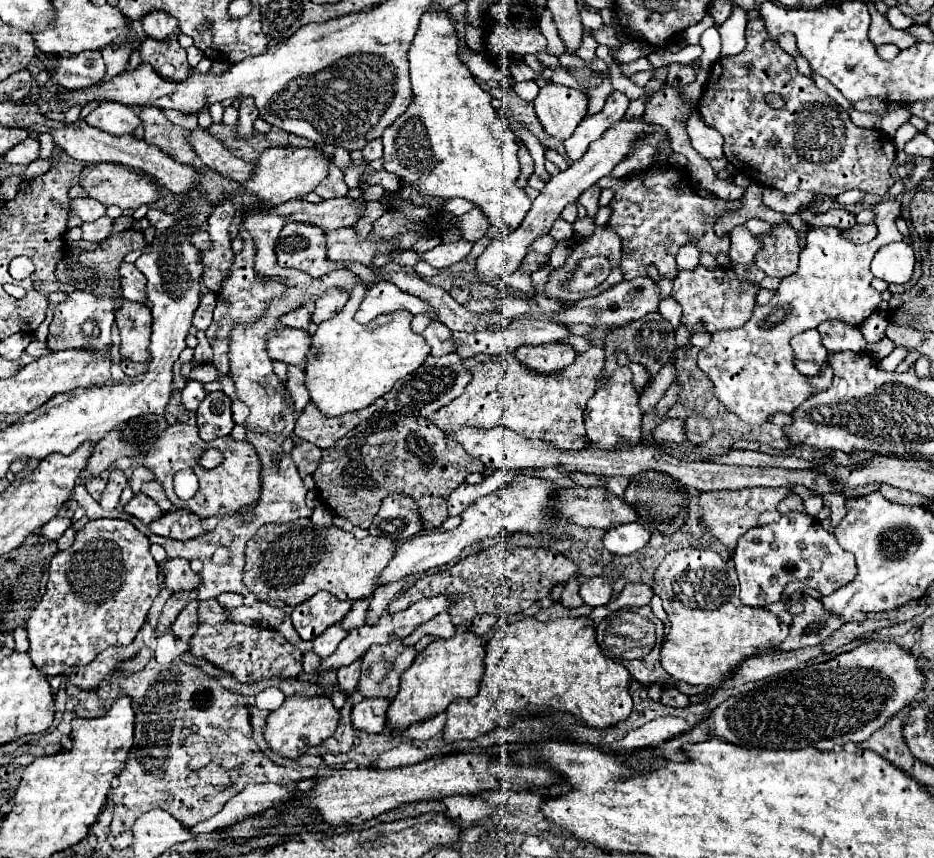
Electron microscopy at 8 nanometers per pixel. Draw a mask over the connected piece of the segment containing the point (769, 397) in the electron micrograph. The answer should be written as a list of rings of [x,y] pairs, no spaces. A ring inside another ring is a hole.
[[[890,199],[880,201],[872,207],[872,211],[874,211],[874,223],[878,227],[878,235],[868,243],[856,245],[850,239],[844,239],[842,229],[838,227],[812,227],[806,235],[806,249],[800,253],[798,271],[782,279],[772,301],[762,307],[756,305],[750,321],[744,327],[738,327],[732,331],[716,331],[712,335],[710,345],[698,351],[698,367],[712,379],[716,387],[716,397],[724,403],[728,411],[734,411],[746,423],[762,425],[774,413],[790,415],[812,393],[822,391],[832,383],[832,369],[822,371],[822,375],[818,377],[806,377],[794,369],[794,353],[790,349],[790,337],[794,337],[804,329],[816,329],[824,321],[842,321],[842,323],[850,323],[852,327],[858,327],[866,317],[870,317],[876,311],[880,303],[880,293],[870,285],[874,279],[870,271],[870,261],[874,259],[876,251],[882,245],[888,245],[890,241],[902,241],[902,235],[896,229],[896,219],[900,217],[900,203]]]

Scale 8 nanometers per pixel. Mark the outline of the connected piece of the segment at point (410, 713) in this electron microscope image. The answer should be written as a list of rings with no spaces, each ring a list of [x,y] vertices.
[[[456,631],[450,639],[436,639],[430,643],[402,675],[400,691],[390,701],[388,725],[392,731],[406,731],[414,723],[422,723],[442,711],[460,697],[474,697],[484,671],[484,645],[482,639],[470,631]]]

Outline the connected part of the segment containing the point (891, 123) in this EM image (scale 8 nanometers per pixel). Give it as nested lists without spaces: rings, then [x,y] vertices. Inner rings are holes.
[[[888,105],[888,109],[886,109],[886,113],[882,115],[882,131],[886,131],[890,137],[894,137],[894,133],[896,133],[896,129],[904,123],[904,121],[908,121],[912,117],[912,113],[910,113],[910,107],[908,105]]]

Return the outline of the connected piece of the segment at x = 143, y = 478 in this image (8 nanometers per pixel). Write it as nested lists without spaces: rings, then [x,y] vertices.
[[[136,467],[136,469],[134,469],[134,475],[132,475],[132,479],[130,479],[130,487],[134,489],[134,493],[138,493],[138,491],[140,491],[140,485],[146,483],[146,481],[154,481],[152,473],[150,473],[146,467]]]

